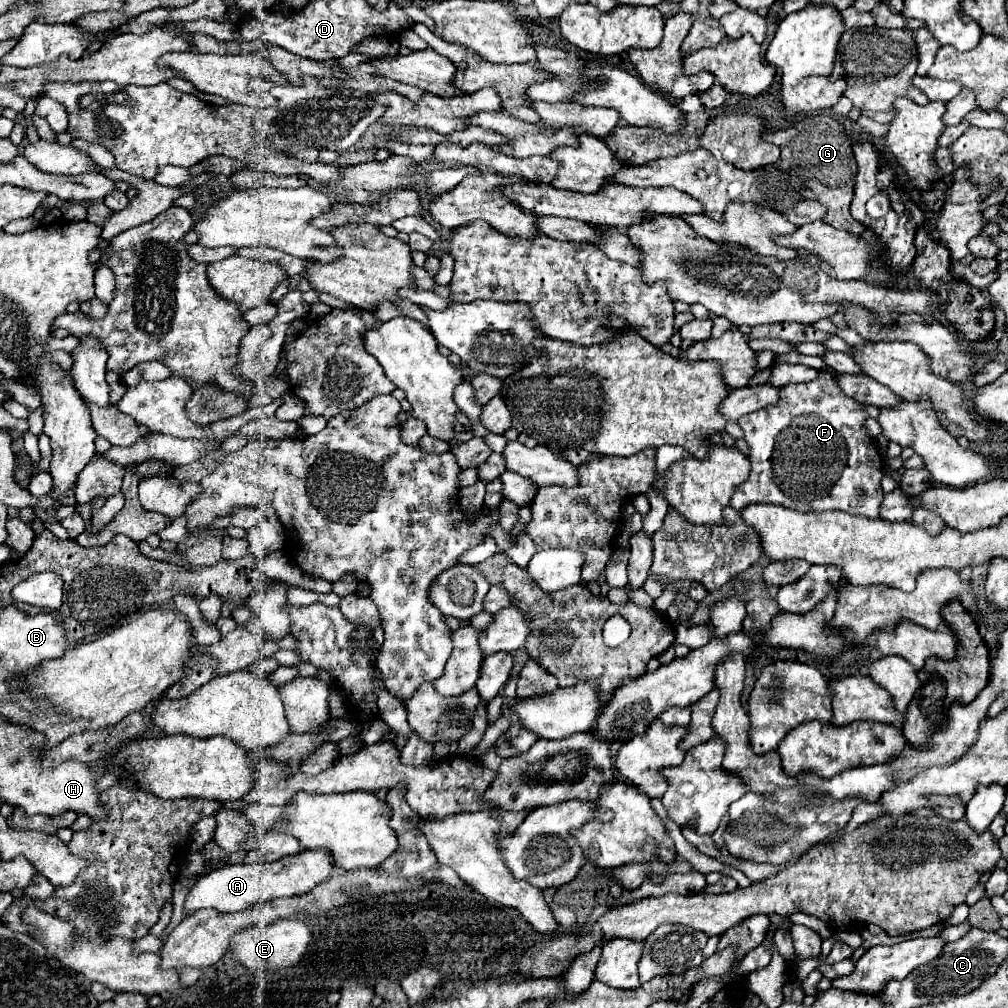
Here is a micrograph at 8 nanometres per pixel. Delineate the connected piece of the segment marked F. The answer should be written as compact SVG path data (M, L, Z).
M820 372L812 382L782 386L778 404L750 412L738 420L740 428L744 430L744 440L750 448L748 458L752 462L752 472L750 478L736 488L732 508L742 510L754 502L768 502L798 512L842 510L854 516L878 518L884 496L880 486L880 480L884 476L884 454L868 434L866 418L868 414L864 410L864 404L846 396L842 388L838 388L838 380L832 372Z

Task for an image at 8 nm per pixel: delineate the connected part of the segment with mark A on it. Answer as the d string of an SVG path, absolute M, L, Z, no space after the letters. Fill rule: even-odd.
M324 848L302 850L294 856L284 856L274 862L260 862L260 864L238 864L238 866L224 866L208 872L206 876L198 878L194 888L190 890L184 912L190 914L202 908L214 908L218 912L240 912L254 904L276 900L276 898L290 898L310 892L322 880L328 880L334 872L334 858L324 852Z

